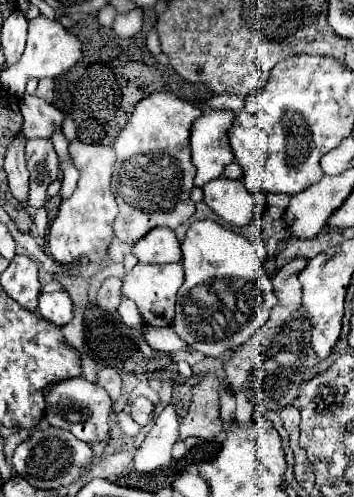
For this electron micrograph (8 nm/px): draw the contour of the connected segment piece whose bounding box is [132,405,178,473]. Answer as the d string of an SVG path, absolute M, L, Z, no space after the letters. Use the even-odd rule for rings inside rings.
M168 405L154 421L144 443L138 447L132 469L138 473L150 473L160 465L170 463L172 445L178 441L178 415L174 405Z

